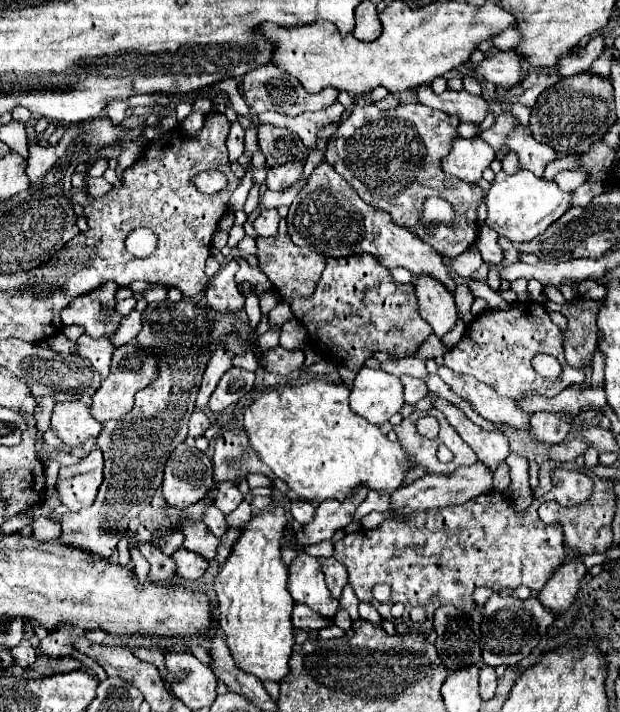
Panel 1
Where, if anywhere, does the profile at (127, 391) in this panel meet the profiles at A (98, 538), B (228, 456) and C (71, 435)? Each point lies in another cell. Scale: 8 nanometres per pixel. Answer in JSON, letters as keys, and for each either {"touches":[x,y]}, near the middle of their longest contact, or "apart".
{"A":{"touches":[140,388]},"B":"apart","C":{"touches":[93,416]}}

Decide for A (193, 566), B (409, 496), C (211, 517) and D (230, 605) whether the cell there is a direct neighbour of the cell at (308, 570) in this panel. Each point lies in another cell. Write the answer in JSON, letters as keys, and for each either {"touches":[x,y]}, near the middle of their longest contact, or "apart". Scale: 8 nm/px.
{"A":"apart","B":"apart","C":"apart","D":{"touches":[288,588]}}

